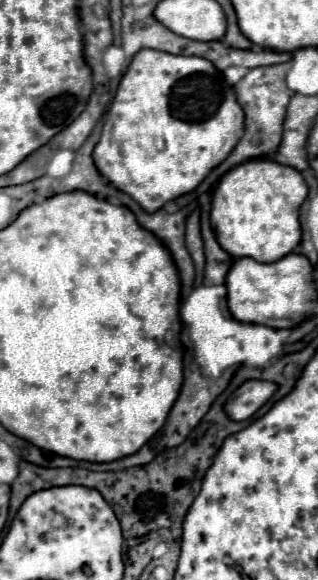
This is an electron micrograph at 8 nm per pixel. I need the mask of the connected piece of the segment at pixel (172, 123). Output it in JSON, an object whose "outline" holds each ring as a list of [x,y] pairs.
{"outline":[[[143,48],[119,82],[93,162],[145,212],[157,212],[169,200],[193,192],[231,154],[245,130],[243,122],[237,96],[213,62]]]}

